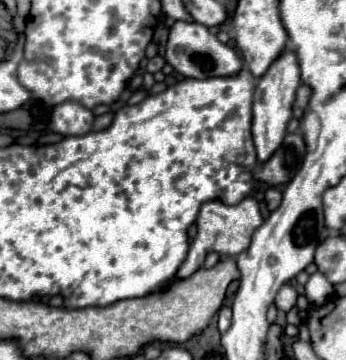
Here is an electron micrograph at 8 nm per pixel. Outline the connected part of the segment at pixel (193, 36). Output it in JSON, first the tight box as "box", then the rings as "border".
{"box":[166,21,242,79],"border":[[[176,21],[170,27],[166,51],[166,61],[184,77],[192,79],[208,79],[208,77],[226,77],[236,75],[242,69],[242,61],[238,59],[236,51],[216,39],[214,33],[208,31],[208,27],[194,23],[194,21]]]}

